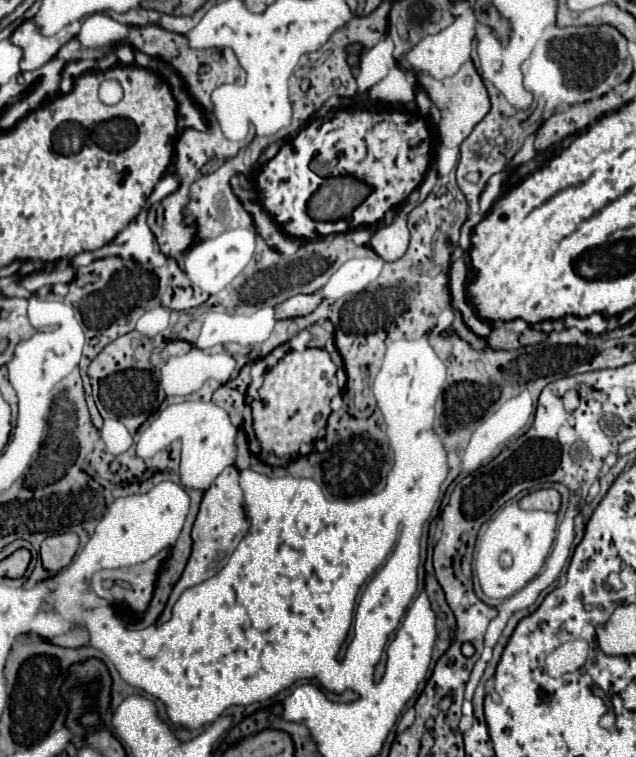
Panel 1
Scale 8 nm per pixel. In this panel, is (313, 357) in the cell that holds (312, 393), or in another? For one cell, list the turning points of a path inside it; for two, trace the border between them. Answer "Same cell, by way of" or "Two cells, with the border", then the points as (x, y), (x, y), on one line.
Same cell, by way of (309, 376)

